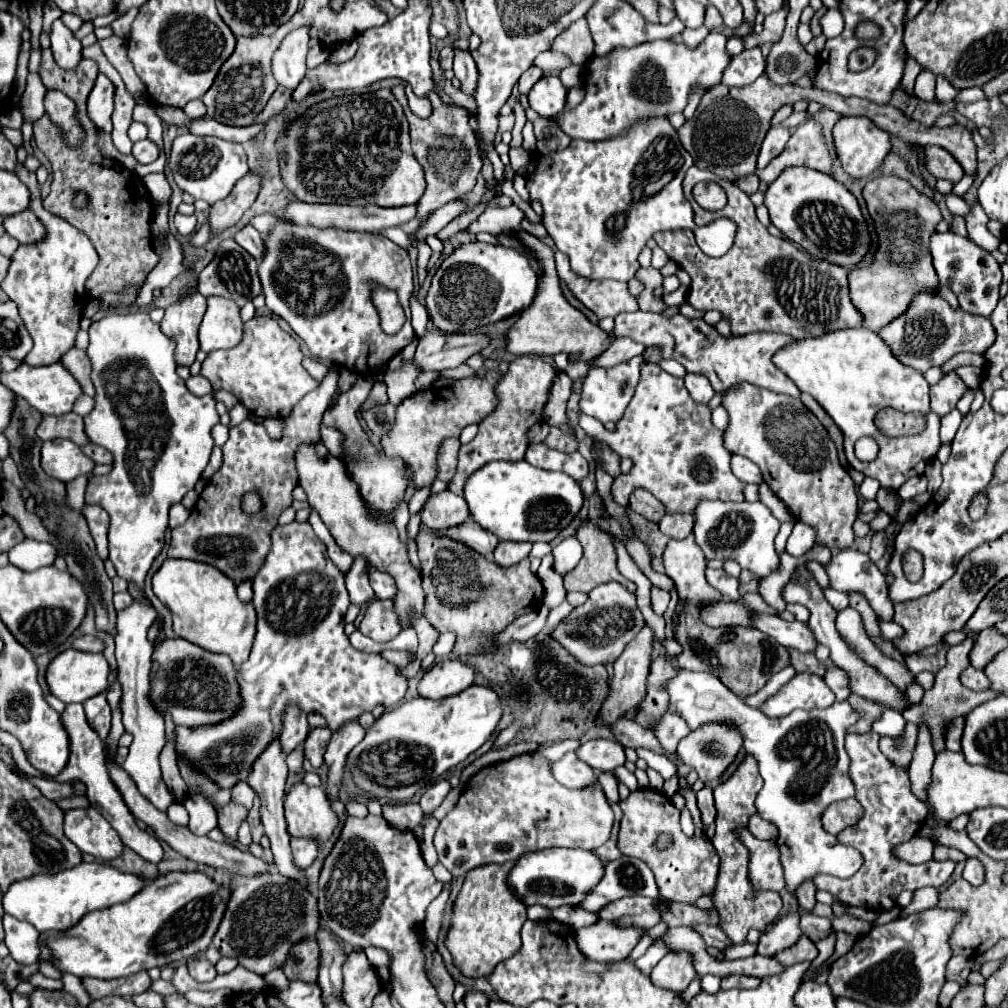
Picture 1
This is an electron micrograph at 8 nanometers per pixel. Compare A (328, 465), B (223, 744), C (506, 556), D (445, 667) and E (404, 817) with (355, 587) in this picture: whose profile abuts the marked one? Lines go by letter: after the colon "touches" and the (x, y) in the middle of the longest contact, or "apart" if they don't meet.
A: touches (364, 559)
B: touches (346, 588)
C: apart
D: apart
E: apart

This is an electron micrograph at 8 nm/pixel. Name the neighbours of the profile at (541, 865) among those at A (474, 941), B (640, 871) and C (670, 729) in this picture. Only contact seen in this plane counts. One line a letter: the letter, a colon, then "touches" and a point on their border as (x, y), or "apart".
A: touches (511, 890)
B: touches (593, 887)
C: apart

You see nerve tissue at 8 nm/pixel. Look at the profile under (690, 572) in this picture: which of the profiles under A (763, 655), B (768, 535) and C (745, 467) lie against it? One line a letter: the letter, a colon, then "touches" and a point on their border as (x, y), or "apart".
A: touches (682, 612)
B: touches (699, 546)
C: apart

